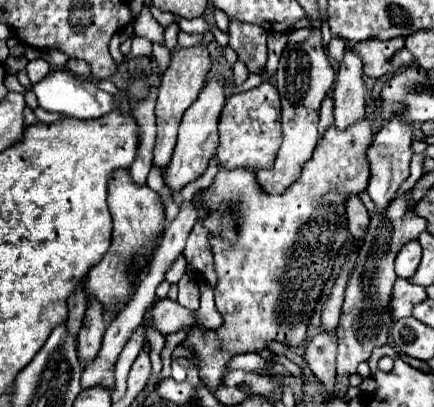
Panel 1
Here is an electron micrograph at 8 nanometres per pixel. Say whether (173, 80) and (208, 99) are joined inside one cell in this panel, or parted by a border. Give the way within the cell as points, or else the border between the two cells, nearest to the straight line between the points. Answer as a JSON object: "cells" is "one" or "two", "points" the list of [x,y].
{"cells":"two","points":[[166,167],[170,164],[172,153],[177,143],[182,117],[192,106],[192,103],[196,102],[198,95],[202,92],[207,82]]}

